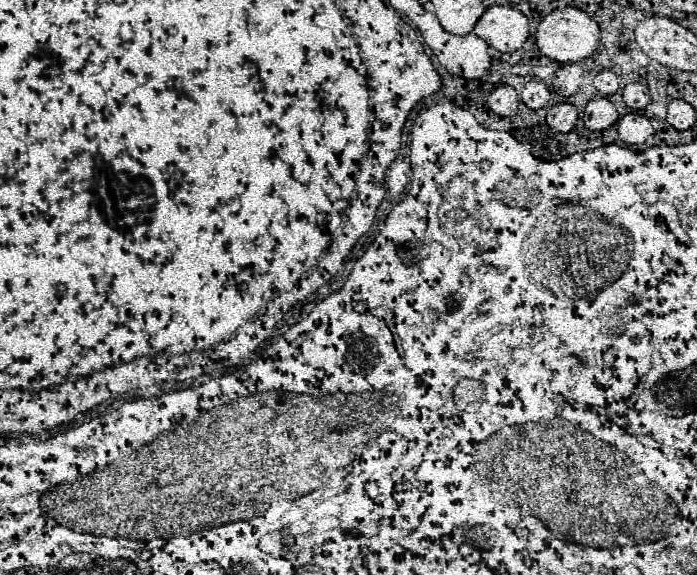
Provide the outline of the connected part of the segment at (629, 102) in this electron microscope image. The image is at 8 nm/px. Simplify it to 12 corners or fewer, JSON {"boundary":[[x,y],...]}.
{"boundary":[[629,82],[623,88],[623,102],[631,110],[649,104],[649,92]]}

